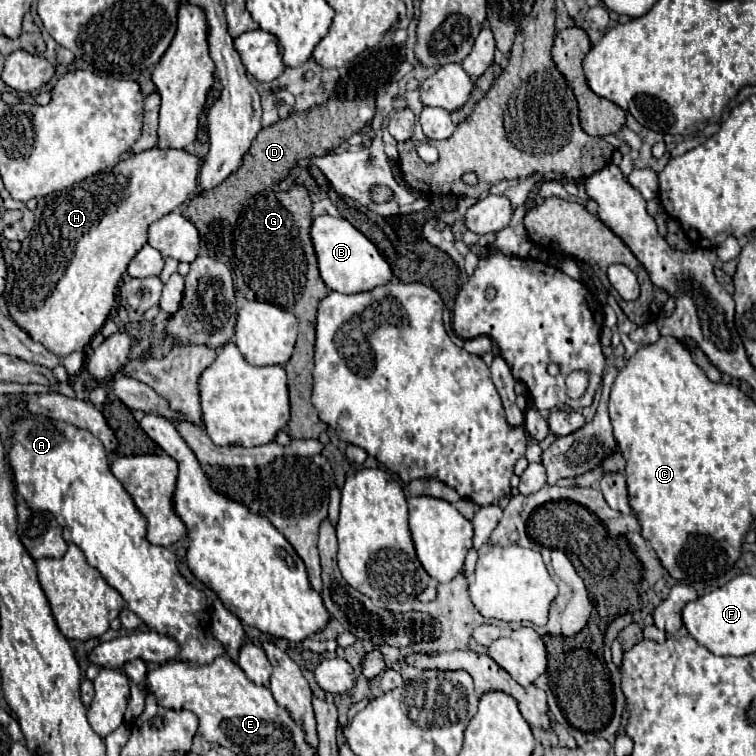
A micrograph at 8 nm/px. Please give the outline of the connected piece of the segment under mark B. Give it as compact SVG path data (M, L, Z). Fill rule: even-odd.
M330 215L314 217L312 243L318 255L320 275L328 289L338 293L362 293L372 291L378 285L386 285L392 279L392 269L386 259L378 253L376 245L368 241L350 221L336 219Z

